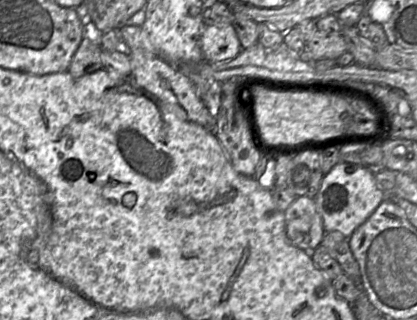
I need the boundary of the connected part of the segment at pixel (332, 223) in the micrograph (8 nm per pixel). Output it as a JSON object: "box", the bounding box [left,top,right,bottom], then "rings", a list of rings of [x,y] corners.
{"box":[314,162,386,238],"rings":[[[339,162],[324,175],[314,201],[322,217],[326,232],[339,232],[349,238],[362,225],[386,198],[377,185],[374,174],[367,168]]]}

